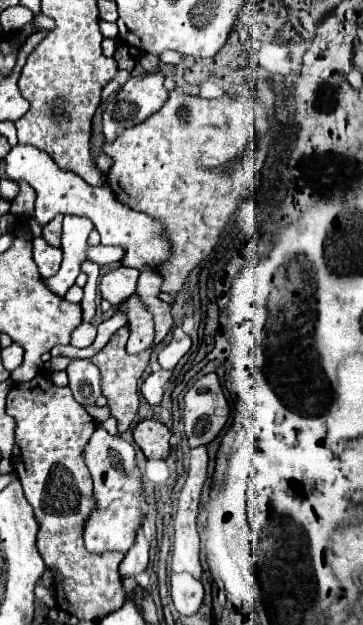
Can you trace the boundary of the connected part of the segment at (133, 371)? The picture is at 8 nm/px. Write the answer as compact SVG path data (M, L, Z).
M121 327L113 337L111 341L93 357L93 363L99 367L101 371L101 393L103 397L107 397L107 407L109 407L109 413L111 417L117 419L117 429L119 433L127 431L127 427L131 425L135 413L137 413L137 407L139 407L139 395L137 395L137 383L149 363L149 355L151 355L151 349L145 349L137 355L129 355L125 351L125 345L127 345L127 339L129 339L129 327Z

